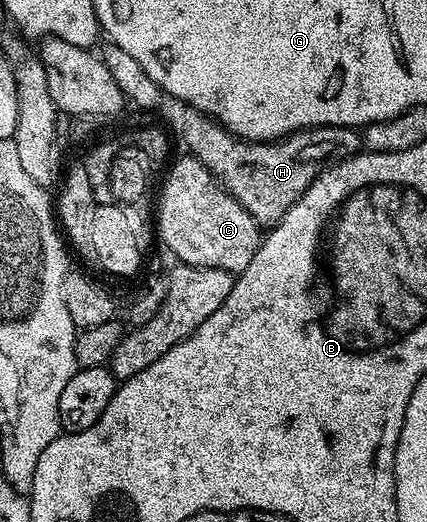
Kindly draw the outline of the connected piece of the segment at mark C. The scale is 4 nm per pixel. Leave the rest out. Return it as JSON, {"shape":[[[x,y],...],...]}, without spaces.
{"shape":[[[181,154],[173,162],[168,165],[169,173],[167,168],[159,188],[161,205],[157,204],[155,208],[155,228],[157,232],[161,231],[162,242],[182,264],[218,268],[234,274],[247,270],[261,245],[262,229],[253,221],[251,214],[239,206],[237,199],[217,183],[203,162],[188,154]]]}

